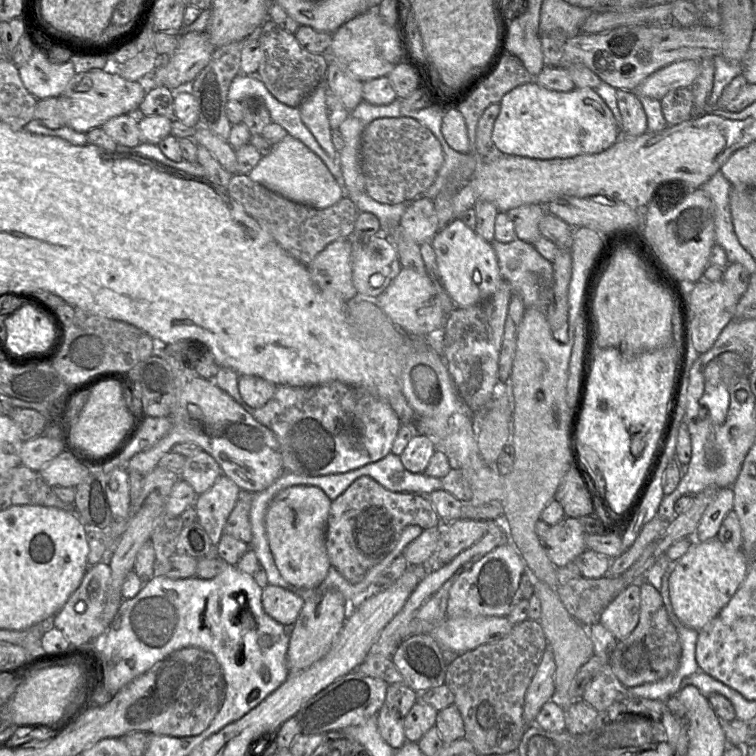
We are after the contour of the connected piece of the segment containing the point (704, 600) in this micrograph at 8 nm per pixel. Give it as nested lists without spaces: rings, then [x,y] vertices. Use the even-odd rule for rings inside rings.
[[[717,538],[692,542],[688,551],[675,562],[668,585],[673,611],[682,624],[699,631],[726,606],[744,581],[749,570],[749,561],[742,549],[728,548]]]

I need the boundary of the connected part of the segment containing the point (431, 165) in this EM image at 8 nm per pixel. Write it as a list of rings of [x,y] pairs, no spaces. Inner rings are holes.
[[[410,117],[376,119],[366,126],[361,136],[360,166],[365,190],[383,204],[411,202],[421,197],[434,182],[443,161],[439,140]]]

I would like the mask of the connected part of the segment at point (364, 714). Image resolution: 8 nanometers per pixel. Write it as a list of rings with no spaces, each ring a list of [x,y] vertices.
[[[352,671],[321,690],[297,712],[302,735],[323,735],[360,725],[378,713],[386,701],[389,684],[382,679]]]

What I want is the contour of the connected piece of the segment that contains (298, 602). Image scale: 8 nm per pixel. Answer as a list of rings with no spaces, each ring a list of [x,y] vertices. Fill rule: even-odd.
[[[268,584],[262,591],[265,612],[280,624],[294,624],[305,604],[297,594],[275,585]]]

